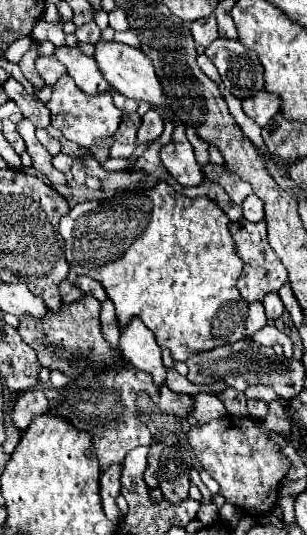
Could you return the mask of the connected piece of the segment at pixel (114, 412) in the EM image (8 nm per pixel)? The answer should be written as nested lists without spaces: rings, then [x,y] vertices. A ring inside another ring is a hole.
[[[127,364],[125,368],[109,368],[105,374],[93,380],[77,378],[67,388],[49,390],[47,392],[49,412],[69,418],[69,422],[73,422],[79,430],[85,430],[93,436],[101,470],[105,470],[109,464],[115,464],[115,462],[121,464],[129,450],[137,446],[149,446],[153,440],[147,426],[135,416],[135,394],[137,392],[149,392],[153,402],[165,414],[187,418],[193,412],[193,396],[171,392],[165,382],[161,386],[155,384],[147,372],[131,364]]]

